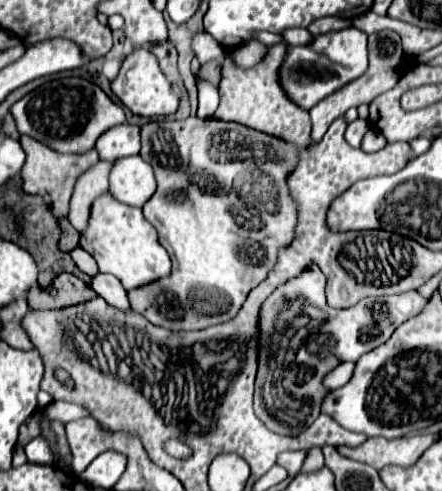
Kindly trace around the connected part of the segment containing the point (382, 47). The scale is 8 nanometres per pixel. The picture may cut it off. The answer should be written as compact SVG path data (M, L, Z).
M383 30L383 32L371 34L369 36L369 46L371 46L371 52L369 52L369 62L371 64L367 68L367 72L363 76L359 76L357 80L353 80L349 86L343 86L335 94L323 98L317 106L313 106L309 110L311 122L313 122L313 132L311 132L313 140L321 140L323 134L327 132L327 128L331 126L331 122L341 118L349 108L353 108L353 106L357 108L361 104L369 104L375 96L391 90L399 82L399 78L405 74L405 70L407 70L407 54L401 48L399 34L395 34L391 30Z

